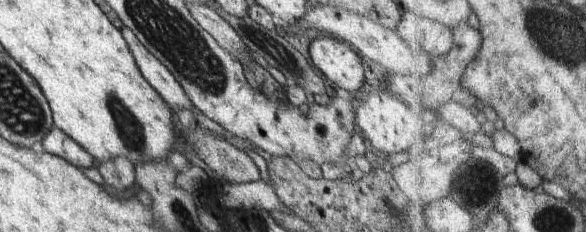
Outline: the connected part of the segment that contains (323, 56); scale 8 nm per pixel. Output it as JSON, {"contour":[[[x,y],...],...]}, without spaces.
{"contour":[[[326,34],[310,42],[314,66],[328,78],[328,85],[359,95],[367,86],[362,57],[347,43]]]}

